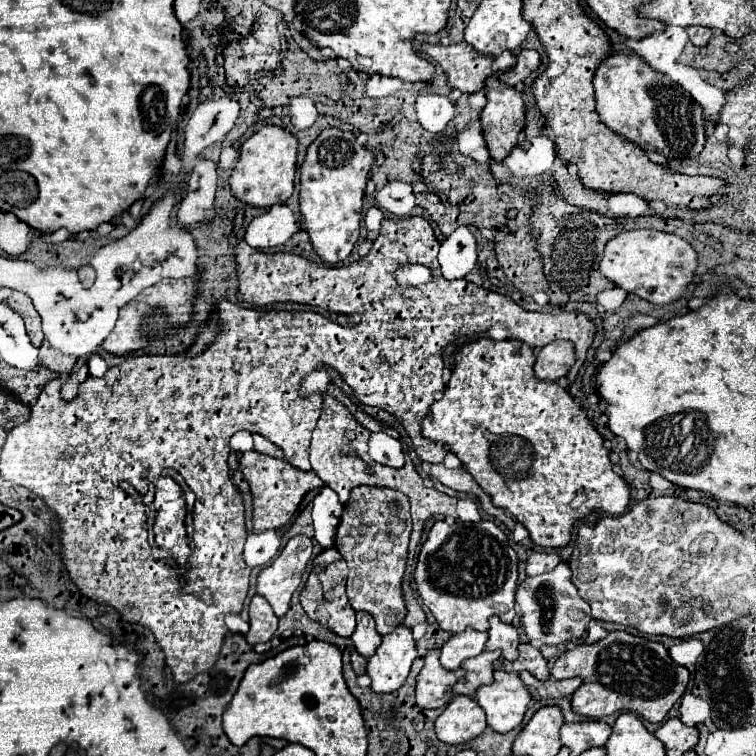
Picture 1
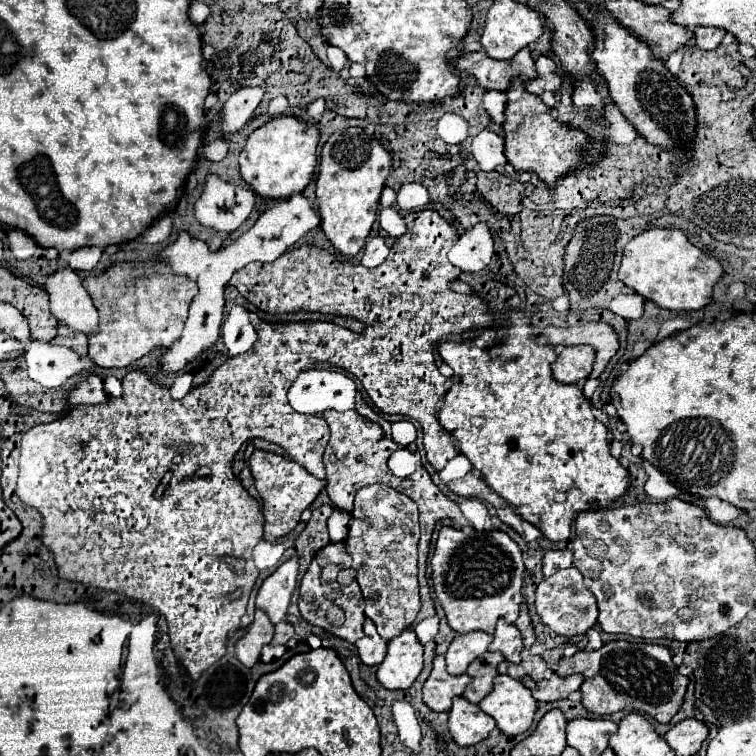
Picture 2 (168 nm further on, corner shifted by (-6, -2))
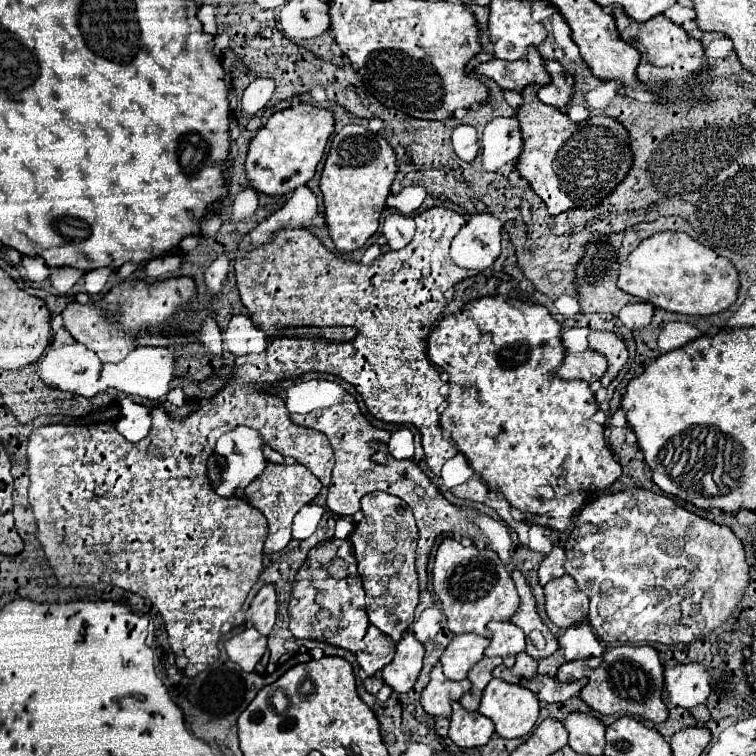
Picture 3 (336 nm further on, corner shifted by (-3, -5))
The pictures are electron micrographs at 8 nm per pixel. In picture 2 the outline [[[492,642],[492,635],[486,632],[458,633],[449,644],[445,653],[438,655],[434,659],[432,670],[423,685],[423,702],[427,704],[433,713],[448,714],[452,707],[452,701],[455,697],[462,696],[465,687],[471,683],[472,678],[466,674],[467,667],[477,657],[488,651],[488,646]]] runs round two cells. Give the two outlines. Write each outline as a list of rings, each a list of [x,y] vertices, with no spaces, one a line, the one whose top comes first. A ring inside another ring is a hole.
[[[486,632],[458,633],[449,644],[448,650],[443,653],[446,659],[447,673],[452,675],[463,675],[467,667],[477,657],[488,651],[492,642],[492,635]]]
[[[443,654],[438,655],[432,665],[429,677],[423,685],[423,702],[433,713],[448,714],[453,699],[462,696],[472,678],[466,673],[463,675],[447,673],[446,659]]]

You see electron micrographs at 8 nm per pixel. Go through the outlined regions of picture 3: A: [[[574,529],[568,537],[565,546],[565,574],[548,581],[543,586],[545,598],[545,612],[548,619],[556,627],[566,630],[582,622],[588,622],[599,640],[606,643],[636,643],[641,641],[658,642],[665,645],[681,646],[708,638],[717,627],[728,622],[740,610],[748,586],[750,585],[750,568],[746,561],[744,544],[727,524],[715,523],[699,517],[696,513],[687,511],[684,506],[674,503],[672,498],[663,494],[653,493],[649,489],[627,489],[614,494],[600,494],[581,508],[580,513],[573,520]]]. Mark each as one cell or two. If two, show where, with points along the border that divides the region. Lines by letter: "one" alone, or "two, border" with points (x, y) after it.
A: two, border (565, 574), (568, 574), (575, 581), (588, 600), (587, 621)

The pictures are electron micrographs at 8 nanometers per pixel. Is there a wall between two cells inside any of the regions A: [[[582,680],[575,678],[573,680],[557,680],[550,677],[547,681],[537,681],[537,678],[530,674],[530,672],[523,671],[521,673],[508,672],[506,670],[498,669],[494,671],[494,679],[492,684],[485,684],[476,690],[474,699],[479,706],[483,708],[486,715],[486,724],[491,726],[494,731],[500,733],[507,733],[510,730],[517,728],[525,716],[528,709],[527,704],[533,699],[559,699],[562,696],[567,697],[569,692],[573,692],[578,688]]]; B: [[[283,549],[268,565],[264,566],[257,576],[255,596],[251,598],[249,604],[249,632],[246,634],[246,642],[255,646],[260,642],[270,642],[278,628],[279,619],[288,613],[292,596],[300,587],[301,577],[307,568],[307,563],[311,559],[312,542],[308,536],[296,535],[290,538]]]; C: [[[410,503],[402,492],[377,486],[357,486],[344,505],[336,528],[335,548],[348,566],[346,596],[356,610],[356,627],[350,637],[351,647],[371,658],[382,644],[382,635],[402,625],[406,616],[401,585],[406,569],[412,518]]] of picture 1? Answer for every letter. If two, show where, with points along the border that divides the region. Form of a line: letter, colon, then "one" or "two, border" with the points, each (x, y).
A: two, border (519, 673), (518, 676), (521, 682), (532, 697)
B: two, border (257, 594), (269, 604), (271, 610), (280, 618)
C: two, border (356, 611), (362, 610), (366, 612), (372, 618), (376, 630), (381, 635)

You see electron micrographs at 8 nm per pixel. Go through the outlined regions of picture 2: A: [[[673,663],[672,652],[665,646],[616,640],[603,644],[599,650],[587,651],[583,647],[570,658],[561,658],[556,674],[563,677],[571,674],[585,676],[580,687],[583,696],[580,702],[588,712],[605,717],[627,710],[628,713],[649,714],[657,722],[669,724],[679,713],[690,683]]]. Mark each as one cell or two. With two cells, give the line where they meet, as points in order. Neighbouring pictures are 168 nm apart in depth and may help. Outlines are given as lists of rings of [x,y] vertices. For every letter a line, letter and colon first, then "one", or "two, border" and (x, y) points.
A: one

